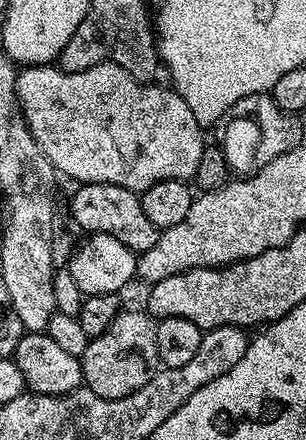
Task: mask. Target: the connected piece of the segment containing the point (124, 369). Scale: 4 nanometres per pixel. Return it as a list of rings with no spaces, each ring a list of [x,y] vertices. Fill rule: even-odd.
[[[121,310],[110,325],[110,329],[106,329],[106,333],[102,333],[96,339],[89,339],[88,341],[88,348],[82,356],[82,366],[84,368],[82,383],[88,390],[98,393],[98,397],[103,399],[126,397],[130,393],[142,389],[142,385],[150,382],[152,376],[156,374],[161,366],[158,357],[158,345],[156,344],[156,323],[151,315],[143,310],[140,311]]]

